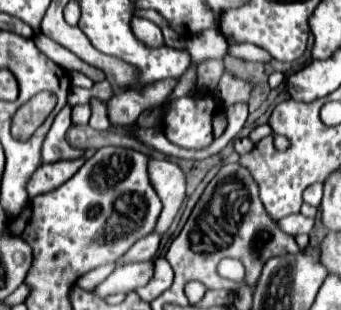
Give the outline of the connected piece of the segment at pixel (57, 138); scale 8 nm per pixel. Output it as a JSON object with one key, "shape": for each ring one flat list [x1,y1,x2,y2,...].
{"shape":[[67,104,67,106,57,114,57,118,55,118,55,122,53,122,53,126,51,126,51,130,49,130,45,142,43,142,43,152,41,152,43,162,57,162,57,160,81,158,81,156,77,156,77,152,81,152,81,150,75,150,75,148,71,148,71,146,65,142,65,132,67,132,69,126,71,126,71,106]]}

